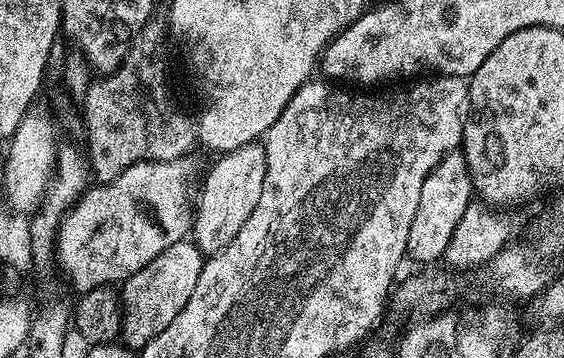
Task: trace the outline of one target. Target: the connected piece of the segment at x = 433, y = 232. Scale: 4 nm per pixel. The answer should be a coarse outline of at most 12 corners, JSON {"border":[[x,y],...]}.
{"border":[[463,152],[426,175],[407,256],[440,261],[473,204]]}

